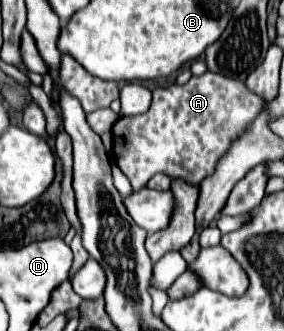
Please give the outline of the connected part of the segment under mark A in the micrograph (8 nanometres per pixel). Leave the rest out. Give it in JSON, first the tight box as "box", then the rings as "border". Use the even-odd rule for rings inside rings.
{"box":[113,72,267,190],"border":[[[205,72],[203,76],[193,76],[185,86],[169,84],[153,90],[151,108],[139,116],[121,116],[113,126],[113,158],[121,172],[129,178],[133,190],[145,188],[147,180],[155,174],[167,174],[171,180],[187,180],[187,184],[201,184],[211,172],[215,172],[215,164],[225,156],[227,148],[243,134],[259,116],[259,112],[267,110],[267,100],[255,96],[245,82],[231,80],[227,76]]]}

